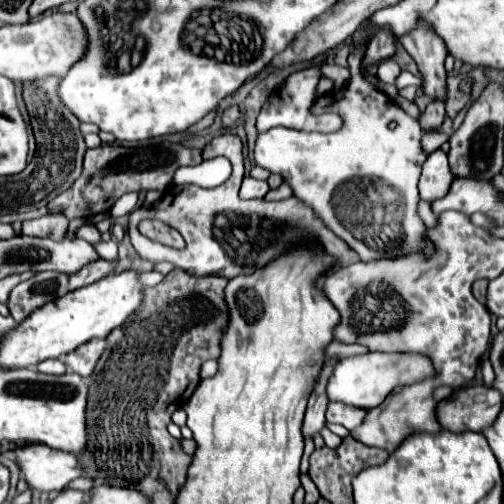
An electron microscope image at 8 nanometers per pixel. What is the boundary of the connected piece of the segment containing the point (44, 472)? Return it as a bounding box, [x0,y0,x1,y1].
[17,444,83,492]

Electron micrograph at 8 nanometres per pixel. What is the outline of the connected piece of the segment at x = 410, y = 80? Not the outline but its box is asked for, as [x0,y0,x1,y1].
[395,70,421,88]

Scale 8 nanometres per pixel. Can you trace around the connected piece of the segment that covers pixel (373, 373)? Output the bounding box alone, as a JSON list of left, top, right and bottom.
[325,352,431,410]

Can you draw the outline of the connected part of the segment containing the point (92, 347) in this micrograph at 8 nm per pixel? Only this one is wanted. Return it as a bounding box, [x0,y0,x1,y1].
[65,338,107,376]

